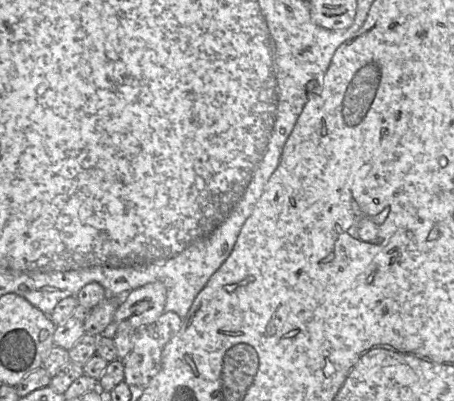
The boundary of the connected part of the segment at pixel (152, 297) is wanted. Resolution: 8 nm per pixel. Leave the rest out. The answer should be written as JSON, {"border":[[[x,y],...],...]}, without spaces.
{"border":[[[161,281],[134,289],[118,301],[113,326],[126,324],[134,331],[156,321],[164,312],[167,287]]]}

